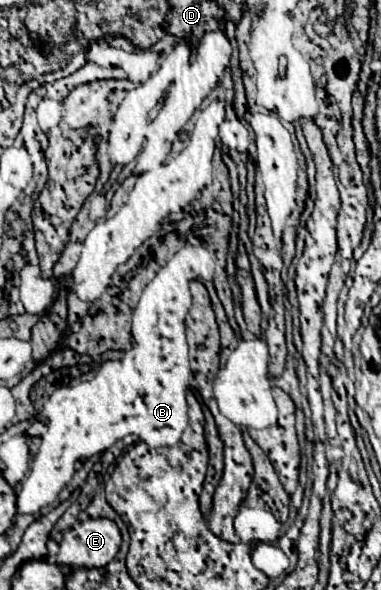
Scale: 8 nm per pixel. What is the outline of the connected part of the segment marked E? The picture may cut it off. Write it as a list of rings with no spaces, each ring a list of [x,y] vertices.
[[[89,518],[85,522],[75,522],[71,530],[63,534],[63,542],[59,544],[57,564],[61,566],[81,566],[81,568],[101,568],[107,566],[121,546],[121,532],[117,524],[109,518]]]

